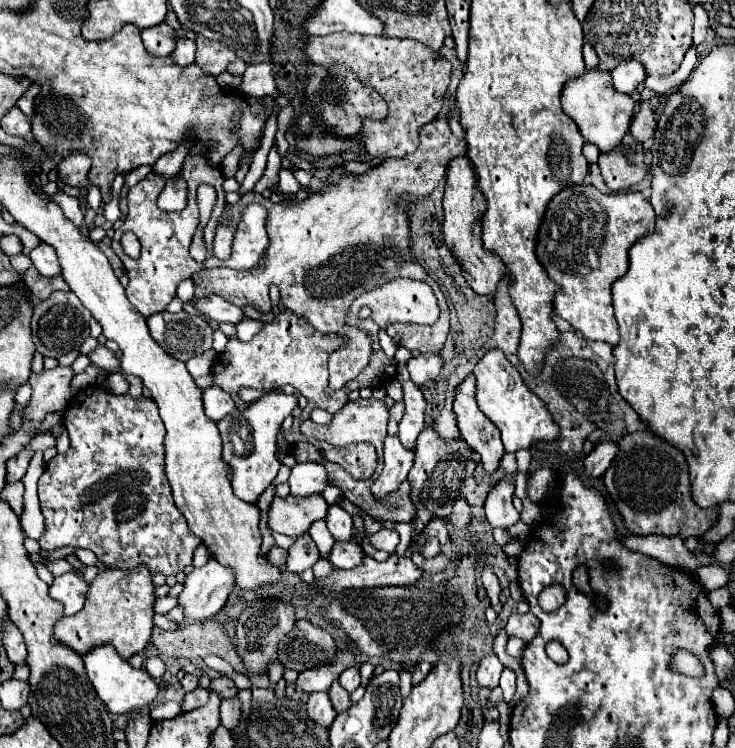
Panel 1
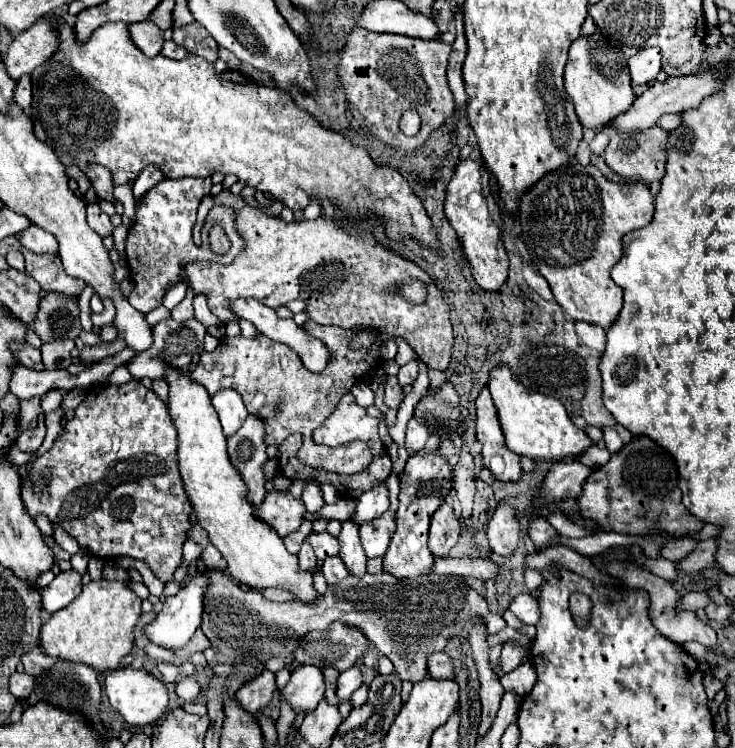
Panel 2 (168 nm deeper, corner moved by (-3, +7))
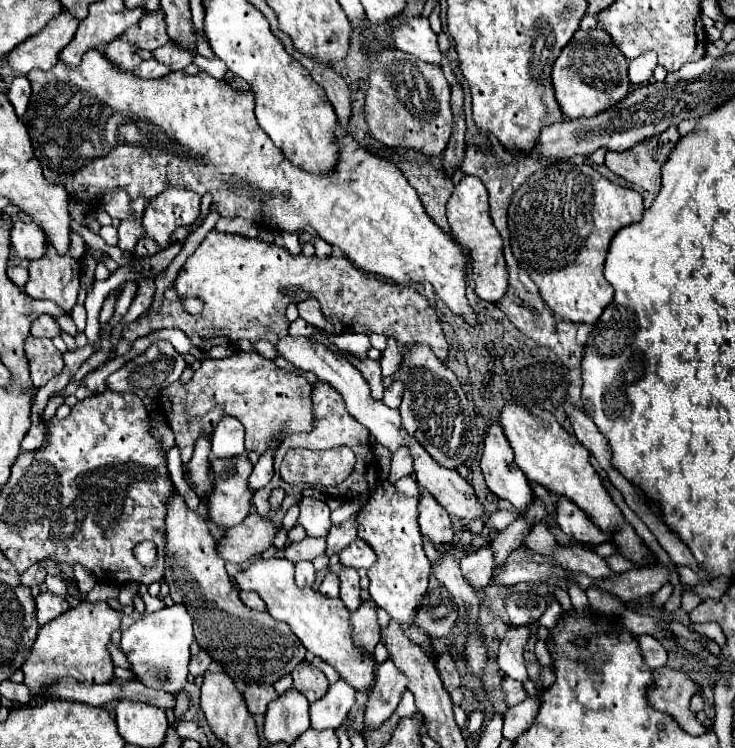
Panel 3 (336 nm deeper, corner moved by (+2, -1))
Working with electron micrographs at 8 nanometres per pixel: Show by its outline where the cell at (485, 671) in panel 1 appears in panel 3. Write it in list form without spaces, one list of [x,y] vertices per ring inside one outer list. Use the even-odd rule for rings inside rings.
[[[525,624],[525,626],[519,626],[519,628],[509,628],[509,632],[505,634],[505,638],[499,646],[499,656],[497,656],[499,670],[505,676],[519,680],[519,682],[527,680],[523,648],[525,648],[525,644],[531,638],[535,628],[537,628],[537,624]]]

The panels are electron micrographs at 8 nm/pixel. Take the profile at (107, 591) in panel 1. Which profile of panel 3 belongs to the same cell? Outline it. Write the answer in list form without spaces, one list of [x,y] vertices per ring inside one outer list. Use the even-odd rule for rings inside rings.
[[[79,602],[63,616],[41,626],[29,658],[23,662],[23,684],[31,690],[33,698],[45,696],[53,682],[59,678],[75,678],[79,682],[101,684],[113,678],[113,662],[107,654],[107,640],[121,624],[121,614],[107,606],[107,602]]]

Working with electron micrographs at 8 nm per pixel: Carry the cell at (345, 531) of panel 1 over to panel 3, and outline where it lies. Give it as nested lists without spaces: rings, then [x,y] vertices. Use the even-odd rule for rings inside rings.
[[[341,568],[339,578],[341,578],[341,600],[351,612],[355,612],[361,606],[359,574],[353,568]]]

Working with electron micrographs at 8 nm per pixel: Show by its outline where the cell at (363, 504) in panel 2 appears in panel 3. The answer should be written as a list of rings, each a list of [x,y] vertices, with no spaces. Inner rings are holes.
[[[357,516],[331,528],[331,532],[327,534],[327,550],[325,550],[327,558],[333,554],[339,554],[343,548],[347,548],[357,538],[355,536],[355,522],[357,522]]]

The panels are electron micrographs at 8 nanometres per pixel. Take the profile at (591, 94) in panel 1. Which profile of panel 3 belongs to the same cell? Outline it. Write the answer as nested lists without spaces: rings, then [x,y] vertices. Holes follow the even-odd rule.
[[[603,28],[589,32],[577,30],[573,34],[573,40],[561,50],[553,64],[551,82],[565,118],[595,116],[595,112],[601,112],[601,108],[611,108],[611,104],[627,96],[631,88],[631,82],[627,78],[627,58],[619,52]]]

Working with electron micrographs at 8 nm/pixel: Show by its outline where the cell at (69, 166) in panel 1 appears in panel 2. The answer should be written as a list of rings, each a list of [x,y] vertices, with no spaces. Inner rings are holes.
[[[86,164],[84,168],[82,168],[82,172],[86,174],[86,178],[92,182],[92,188],[96,190],[96,194],[100,196],[100,198],[104,198],[104,200],[114,200],[114,196],[112,196],[112,190],[114,190],[114,184],[112,184],[112,176],[110,176],[110,172],[104,168],[104,166],[100,166],[100,164]]]

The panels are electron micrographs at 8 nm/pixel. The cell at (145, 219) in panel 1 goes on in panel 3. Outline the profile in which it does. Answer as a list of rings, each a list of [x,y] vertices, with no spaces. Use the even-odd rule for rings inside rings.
[[[165,190],[151,200],[143,214],[143,226],[149,238],[157,240],[161,248],[169,246],[169,236],[175,228],[191,224],[199,214],[201,198],[187,190]]]

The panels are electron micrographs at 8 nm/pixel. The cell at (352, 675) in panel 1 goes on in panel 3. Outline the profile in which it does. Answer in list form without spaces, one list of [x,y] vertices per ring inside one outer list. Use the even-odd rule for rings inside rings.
[[[345,680],[331,684],[327,694],[309,706],[311,728],[317,732],[325,728],[337,730],[347,718],[353,702],[355,702],[355,690]]]

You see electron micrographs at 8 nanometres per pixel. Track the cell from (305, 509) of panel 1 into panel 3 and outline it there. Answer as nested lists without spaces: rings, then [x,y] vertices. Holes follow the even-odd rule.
[[[251,512],[241,524],[223,532],[223,536],[217,540],[217,554],[227,562],[243,564],[251,556],[267,550],[273,544],[275,534],[277,526],[271,520]]]

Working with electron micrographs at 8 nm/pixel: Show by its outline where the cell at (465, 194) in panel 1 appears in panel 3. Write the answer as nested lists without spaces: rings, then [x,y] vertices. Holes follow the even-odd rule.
[[[463,176],[459,186],[455,186],[447,202],[447,218],[455,240],[471,250],[471,274],[475,278],[477,296],[485,302],[499,302],[507,290],[509,274],[503,258],[503,240],[489,216],[487,190],[477,176]]]

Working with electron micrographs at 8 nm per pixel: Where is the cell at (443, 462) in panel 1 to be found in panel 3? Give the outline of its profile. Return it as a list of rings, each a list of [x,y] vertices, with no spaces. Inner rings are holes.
[[[411,476],[399,480],[399,484],[389,484],[386,480],[379,481],[373,496],[369,496],[367,504],[357,514],[357,536],[367,542],[377,554],[377,562],[369,568],[367,576],[371,580],[369,594],[379,604],[379,608],[387,610],[387,614],[401,626],[403,634],[411,644],[423,648],[423,652],[437,660],[433,640],[429,634],[415,624],[417,608],[421,606],[421,598],[427,592],[431,562],[425,556],[421,544],[421,532],[417,524],[417,500],[419,488]]]

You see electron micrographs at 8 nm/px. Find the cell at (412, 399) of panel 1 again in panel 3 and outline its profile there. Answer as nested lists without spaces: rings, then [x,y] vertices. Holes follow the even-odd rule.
[[[399,448],[399,452],[393,454],[391,472],[389,472],[387,482],[389,482],[389,484],[395,484],[399,478],[411,476],[411,474],[413,474],[413,468],[411,468],[411,454],[407,452],[407,448]]]

